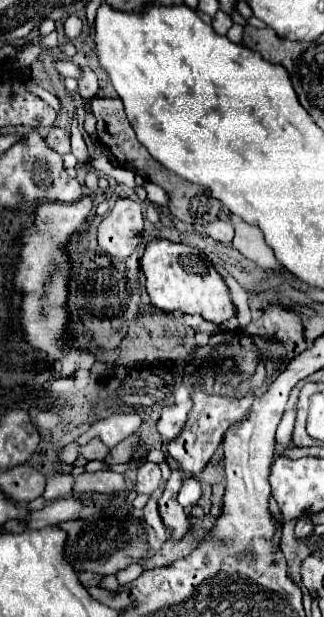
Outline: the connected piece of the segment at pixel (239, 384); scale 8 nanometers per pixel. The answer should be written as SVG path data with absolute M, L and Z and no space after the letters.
M254 367L252 371L248 369L244 373L220 373L220 377L198 379L196 389L192 393L194 407L192 407L192 411L190 411L190 415L186 419L186 427L182 429L182 435L178 435L178 439L172 439L168 443L168 455L180 467L172 469L170 479L166 481L164 493L162 493L160 501L158 501L158 509L160 509L162 521L170 529L170 535L172 535L174 541L182 539L186 535L186 531L190 529L190 525L192 525L190 519L188 519L188 515L184 513L184 507L176 501L176 495L178 495L178 489L182 485L182 479L184 477L196 477L196 475L200 475L200 471L206 467L206 463L212 459L216 447L220 445L224 431L230 425L242 421L248 415L254 399L258 395L262 395L270 387L270 383L268 383L268 381L272 381L270 377L272 375L266 373L264 369Z

